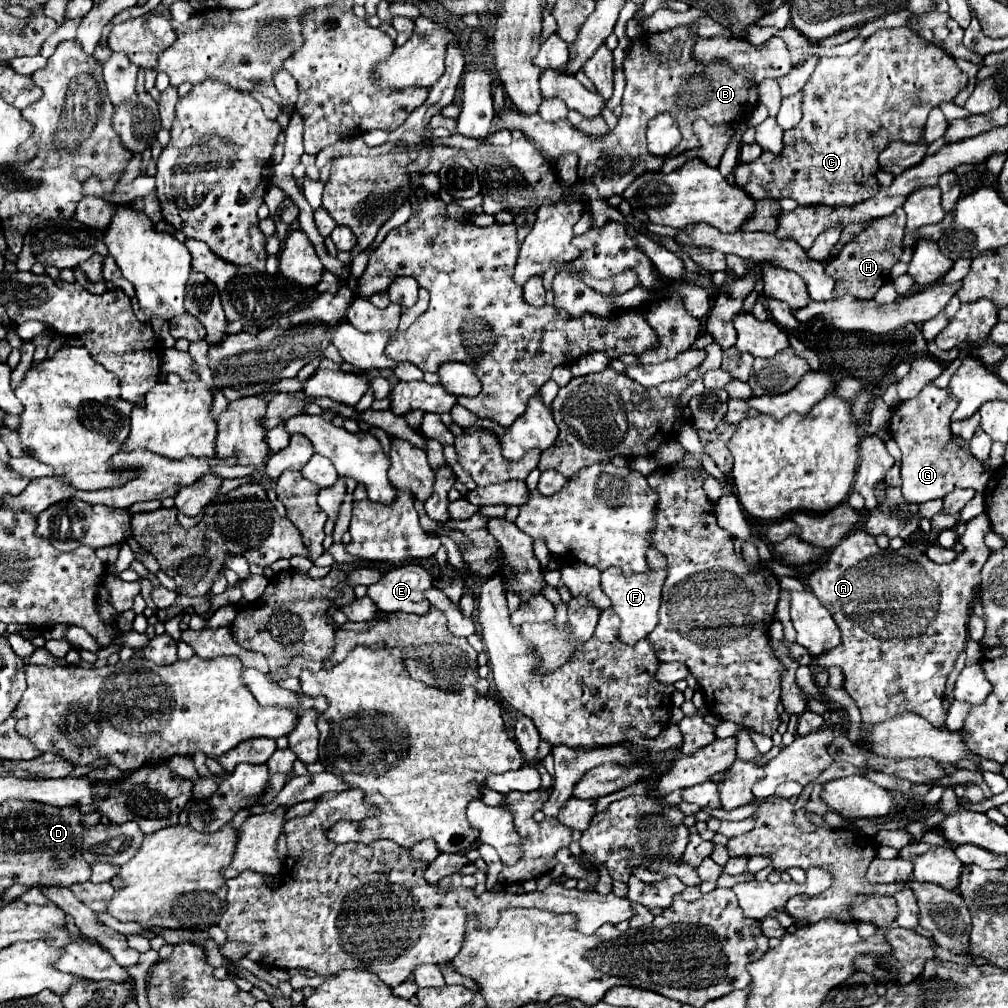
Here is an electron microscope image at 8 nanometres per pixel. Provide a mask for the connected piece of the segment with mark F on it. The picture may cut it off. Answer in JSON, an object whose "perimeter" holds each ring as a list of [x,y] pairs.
{"perimeter":[[[647,548],[647,564],[651,568],[651,572],[647,574],[635,574],[635,576],[621,576],[619,568],[607,568],[601,572],[601,590],[607,594],[607,598],[611,600],[611,610],[621,618],[623,628],[619,630],[619,640],[623,640],[625,644],[635,644],[637,640],[647,638],[649,632],[653,632],[653,628],[659,622],[659,604],[661,604],[661,586],[665,580],[665,556],[655,550],[655,548]]]}

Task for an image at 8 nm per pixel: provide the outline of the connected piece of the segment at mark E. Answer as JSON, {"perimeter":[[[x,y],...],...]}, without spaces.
{"perimeter":[[[403,564],[391,568],[379,582],[367,586],[367,596],[381,612],[409,612],[425,614],[429,602],[423,598],[423,590],[433,586],[433,574],[417,564]]]}

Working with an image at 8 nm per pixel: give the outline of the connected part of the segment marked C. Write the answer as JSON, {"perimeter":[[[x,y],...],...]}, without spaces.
{"perimeter":[[[889,28],[881,29],[877,31],[873,36],[869,36],[861,50],[851,56],[851,58],[821,58],[813,76],[807,80],[805,88],[803,88],[803,118],[801,122],[787,130],[783,134],[783,152],[781,156],[773,156],[771,152],[763,152],[759,156],[759,160],[753,160],[751,164],[739,164],[735,168],[735,182],[753,198],[753,200],[761,200],[761,198],[767,198],[767,200],[779,200],[779,198],[793,198],[795,202],[807,206],[807,204],[829,204],[829,206],[835,206],[835,204],[855,204],[859,200],[865,200],[867,196],[871,196],[871,192],[877,190],[879,182],[875,180],[875,172],[879,170],[879,164],[877,164],[877,158],[879,154],[883,152],[883,148],[887,148],[887,144],[895,142],[895,140],[901,140],[901,142],[907,142],[907,144],[915,144],[921,140],[923,136],[923,128],[925,128],[925,122],[927,122],[927,114],[933,106],[939,106],[943,102],[951,102],[967,84],[967,74],[963,70],[959,70],[957,62],[943,50],[943,48],[937,48],[935,44],[923,40],[917,32],[909,30],[909,28]]]}

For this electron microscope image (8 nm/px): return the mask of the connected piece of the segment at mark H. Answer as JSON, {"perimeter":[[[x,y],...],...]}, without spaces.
{"perimeter":[[[893,212],[891,216],[883,216],[873,220],[855,240],[849,240],[843,250],[827,263],[825,273],[833,276],[836,282],[837,298],[843,294],[851,294],[859,300],[871,300],[875,292],[889,282],[889,270],[895,262],[899,262],[903,250],[903,232],[905,232],[905,212]]]}

